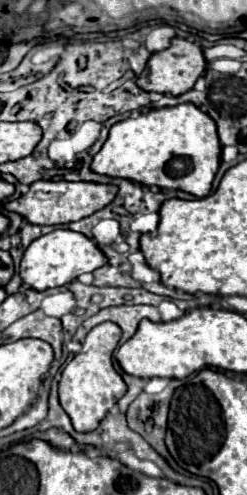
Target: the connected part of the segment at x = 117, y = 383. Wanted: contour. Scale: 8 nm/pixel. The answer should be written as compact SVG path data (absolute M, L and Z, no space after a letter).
M103 322L95 326L83 340L83 348L65 366L59 380L59 402L73 422L77 432L93 432L97 424L105 418L109 408L125 394L127 384L113 368L113 350L121 338L121 328L113 322Z

